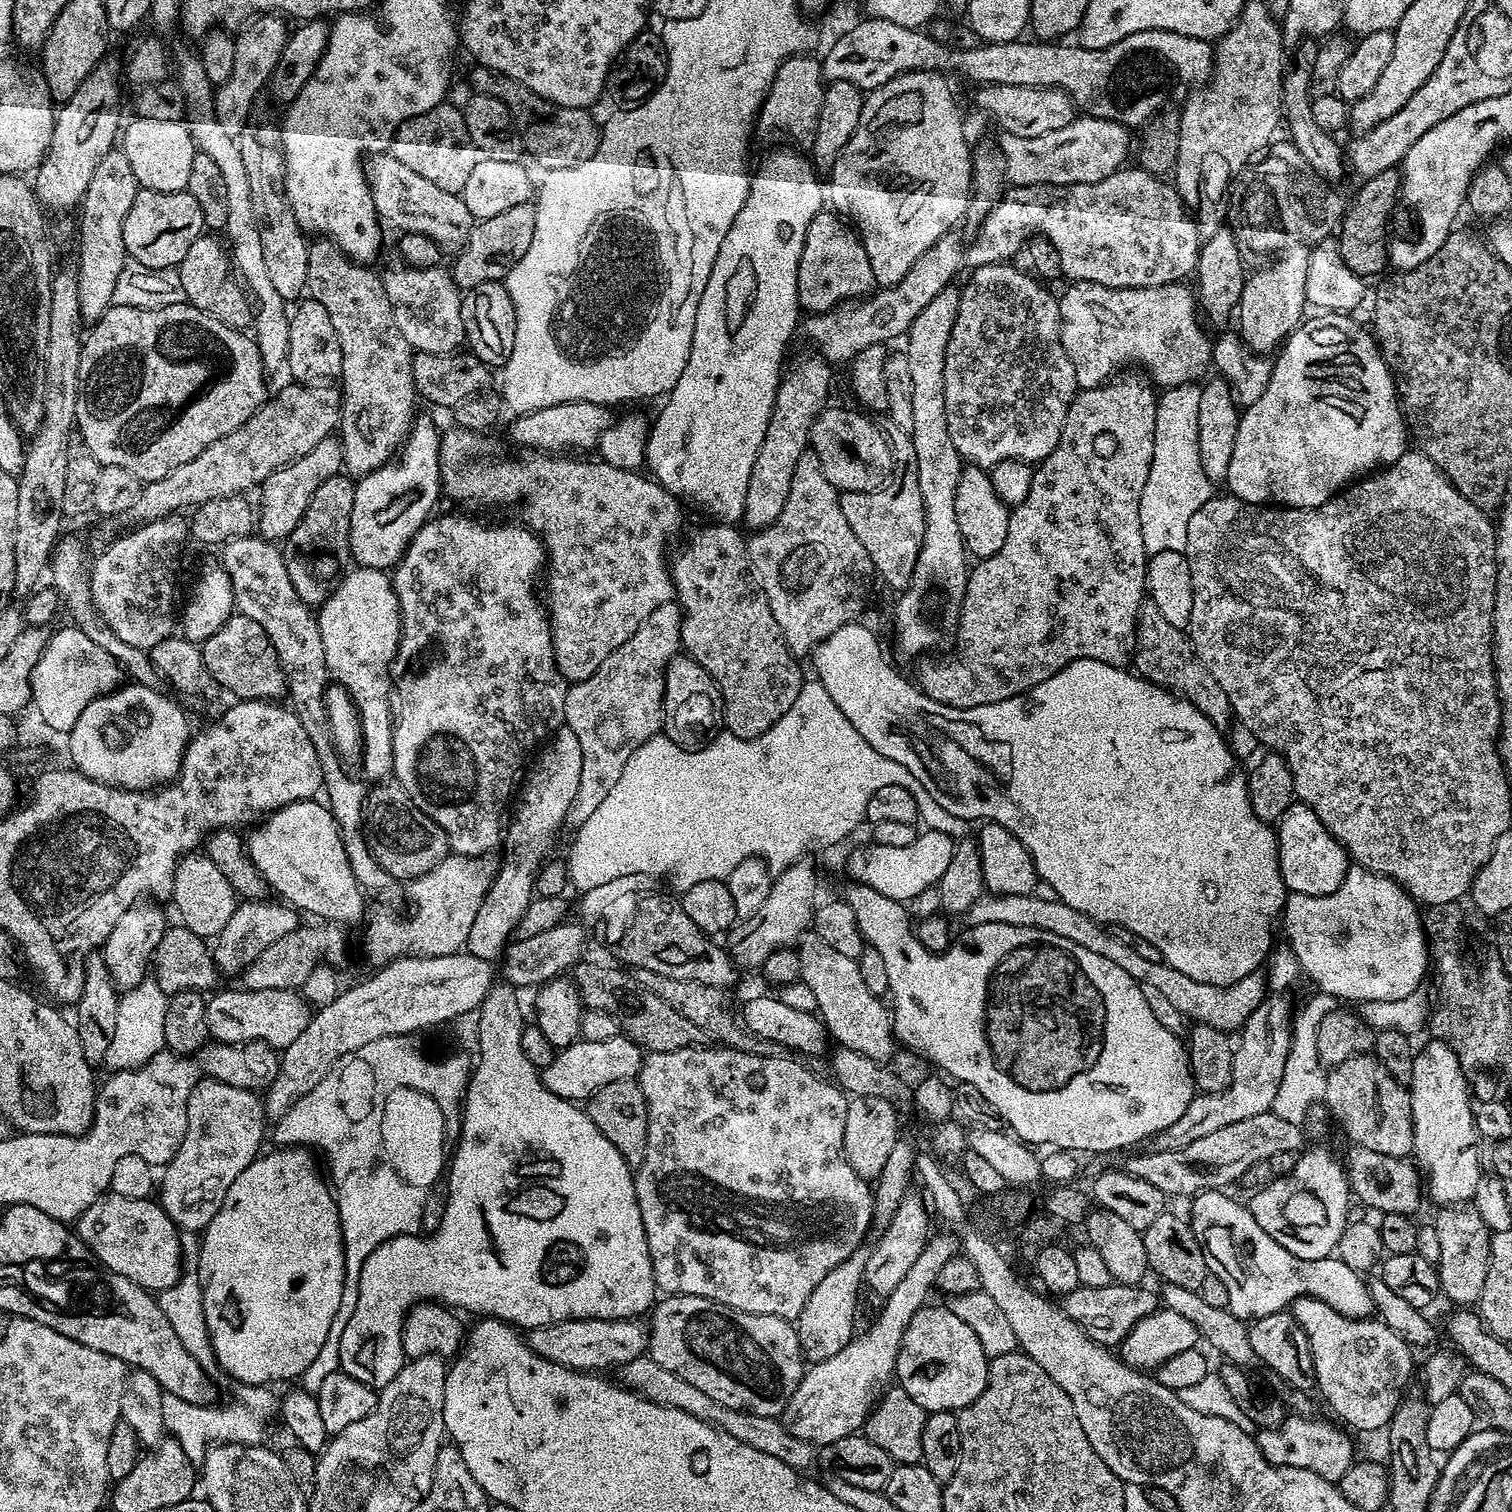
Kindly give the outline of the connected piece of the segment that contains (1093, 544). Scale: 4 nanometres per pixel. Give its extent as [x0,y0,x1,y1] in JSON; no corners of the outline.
[918,370,1158,708]

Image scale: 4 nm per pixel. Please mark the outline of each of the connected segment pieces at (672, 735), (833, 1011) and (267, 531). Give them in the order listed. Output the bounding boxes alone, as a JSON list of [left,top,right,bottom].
[[663,654,724,752],[796,930,896,1063],[258,435,344,542]]

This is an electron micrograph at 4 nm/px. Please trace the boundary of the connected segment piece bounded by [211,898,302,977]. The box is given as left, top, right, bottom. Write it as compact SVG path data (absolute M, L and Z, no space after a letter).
M265 898L237 903L234 914L230 916L230 921L226 922L212 944L212 961L221 975L236 975L237 977L244 973L250 966L250 962L254 962L254 958L258 958L258 954L262 954L262 950L274 946L274 942L278 942L278 938L301 927L300 917L302 916L296 908L289 903L271 904L270 901L271 899Z

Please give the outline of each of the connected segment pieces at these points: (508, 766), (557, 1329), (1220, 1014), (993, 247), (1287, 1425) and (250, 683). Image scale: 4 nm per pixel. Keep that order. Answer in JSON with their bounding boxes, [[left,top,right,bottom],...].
[[391,514,570,858],[526,1318,649,1373],[1136,962,1268,1033],[802,166,1202,365],[1254,1414,1354,1482],[202,614,288,702]]

